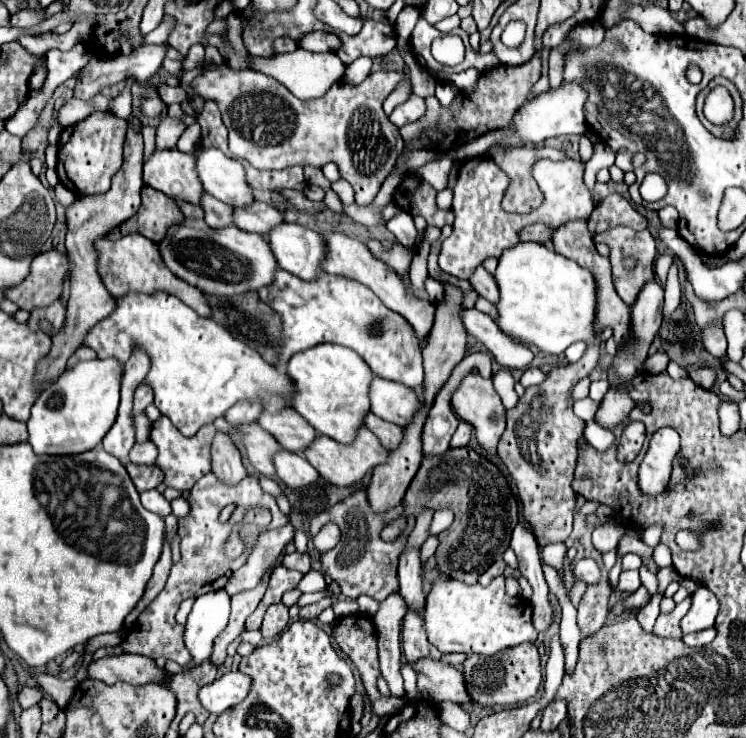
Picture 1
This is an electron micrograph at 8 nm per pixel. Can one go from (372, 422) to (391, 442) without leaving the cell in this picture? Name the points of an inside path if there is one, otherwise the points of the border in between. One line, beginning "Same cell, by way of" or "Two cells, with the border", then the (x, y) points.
Same cell, by way of (384, 431)

